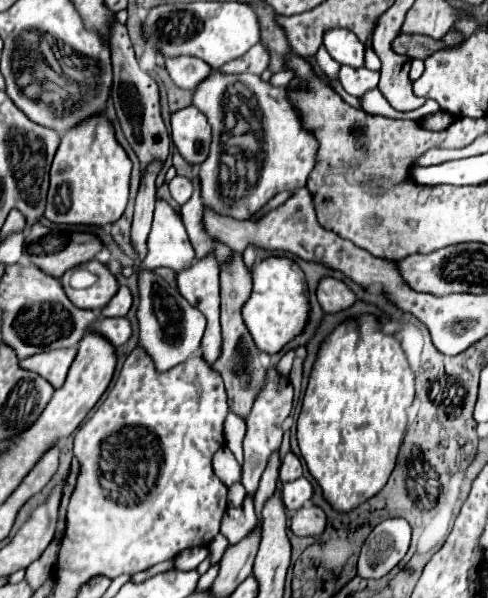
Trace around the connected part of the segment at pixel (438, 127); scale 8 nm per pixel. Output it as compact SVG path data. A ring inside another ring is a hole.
M436 111L436 113L428 115L428 117L424 117L422 127L424 127L424 129L430 129L430 131L442 131L442 129L446 129L450 123L452 123L452 115L450 115L450 113L446 113L446 111Z

